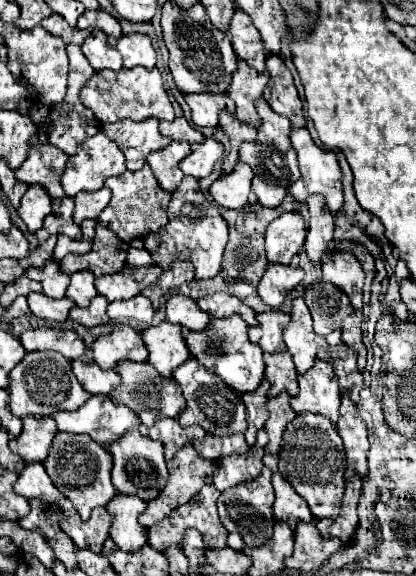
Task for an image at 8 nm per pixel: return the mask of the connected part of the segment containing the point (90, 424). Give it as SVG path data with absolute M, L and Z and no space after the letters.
M93 394L91 400L75 412L55 412L53 418L59 430L85 432L103 446L121 438L127 430L143 430L139 418L125 404L115 404L103 394Z

